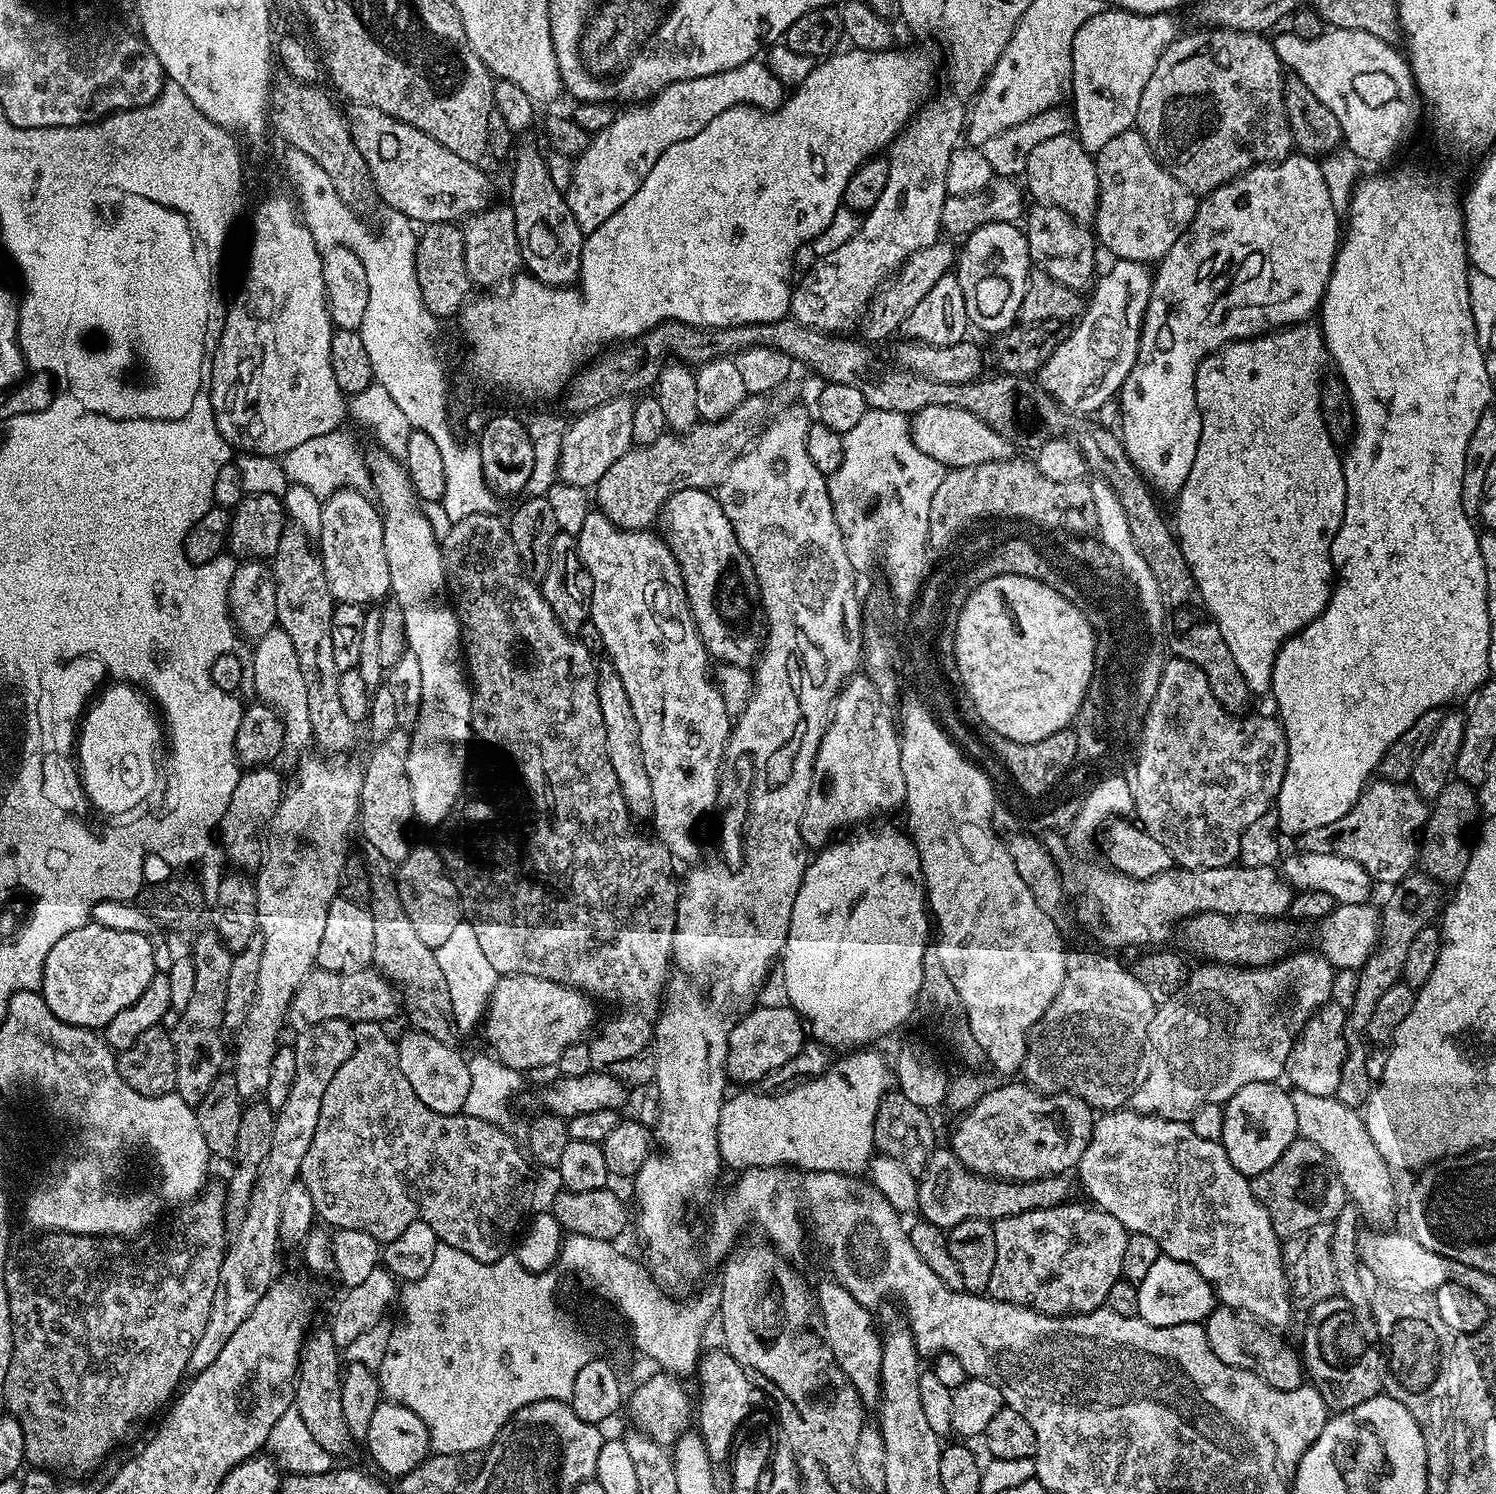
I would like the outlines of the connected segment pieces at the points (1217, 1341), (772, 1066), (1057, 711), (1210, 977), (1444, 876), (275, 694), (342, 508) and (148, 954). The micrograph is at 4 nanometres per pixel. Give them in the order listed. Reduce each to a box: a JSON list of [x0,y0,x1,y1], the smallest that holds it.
[[1203,1306,1302,1390],[726,1004,806,1086],[954,570,1098,743],[1131,952,1332,1122],[1418,778,1480,886],[250,626,313,757],[318,488,390,604],[38,923,158,1030]]

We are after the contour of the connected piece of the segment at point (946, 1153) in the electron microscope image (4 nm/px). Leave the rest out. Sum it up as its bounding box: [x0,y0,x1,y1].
[918,1146,1072,1230]

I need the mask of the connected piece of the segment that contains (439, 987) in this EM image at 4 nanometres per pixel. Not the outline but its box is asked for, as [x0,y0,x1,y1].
[366,851,454,1044]

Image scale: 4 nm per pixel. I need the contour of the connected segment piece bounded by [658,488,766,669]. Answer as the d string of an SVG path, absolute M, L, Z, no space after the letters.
M687 488L686 490L674 494L665 502L658 517L658 524L664 527L664 529L662 529L664 541L670 546L670 550L674 554L677 564L680 565L680 573L684 575L684 589L688 595L688 605L692 611L692 617L696 619L696 629L702 638L704 648L708 651L709 657L716 662L733 664L738 668L751 669L762 651L762 641L766 635L766 621L764 618L764 610L760 602L760 587L756 581L754 566L750 562L750 558L746 558L746 554L738 542L738 538L730 526L730 518L726 518L722 506L716 501L716 497L711 491L702 488Z

